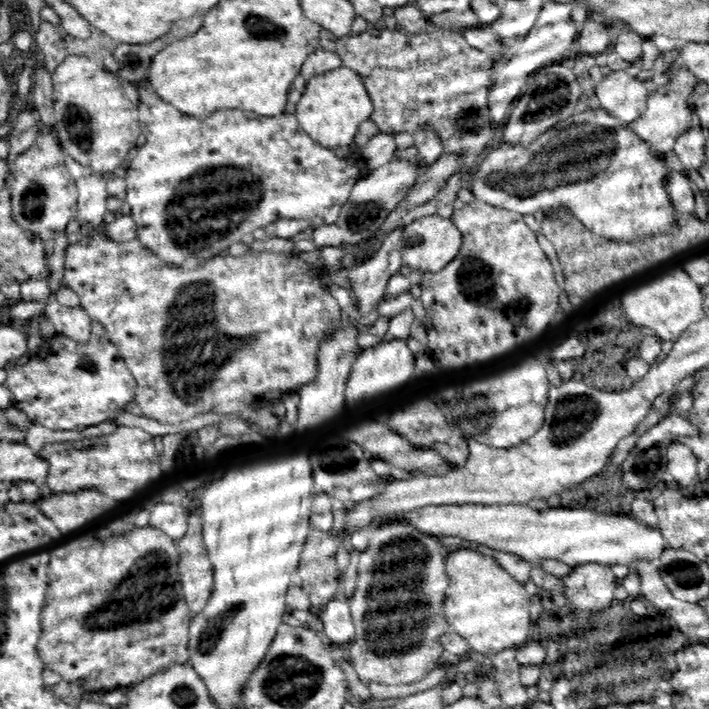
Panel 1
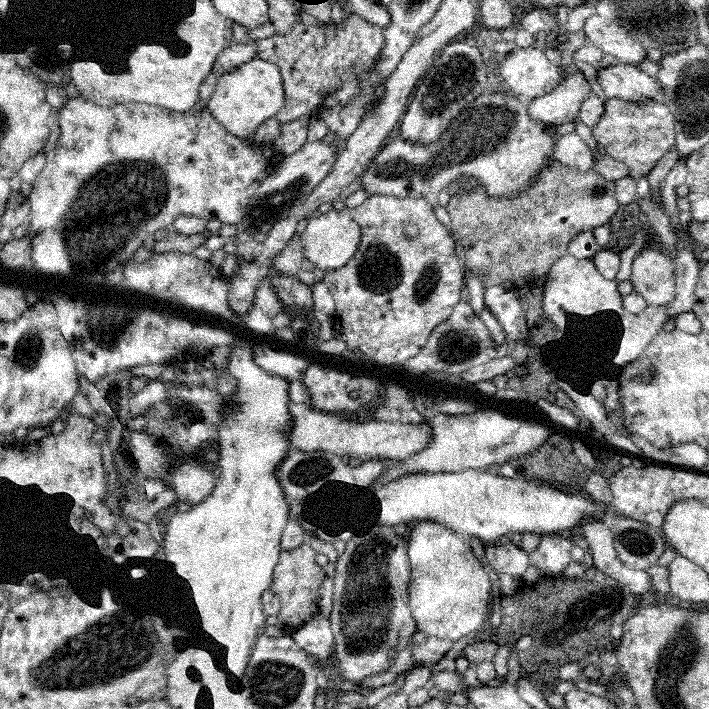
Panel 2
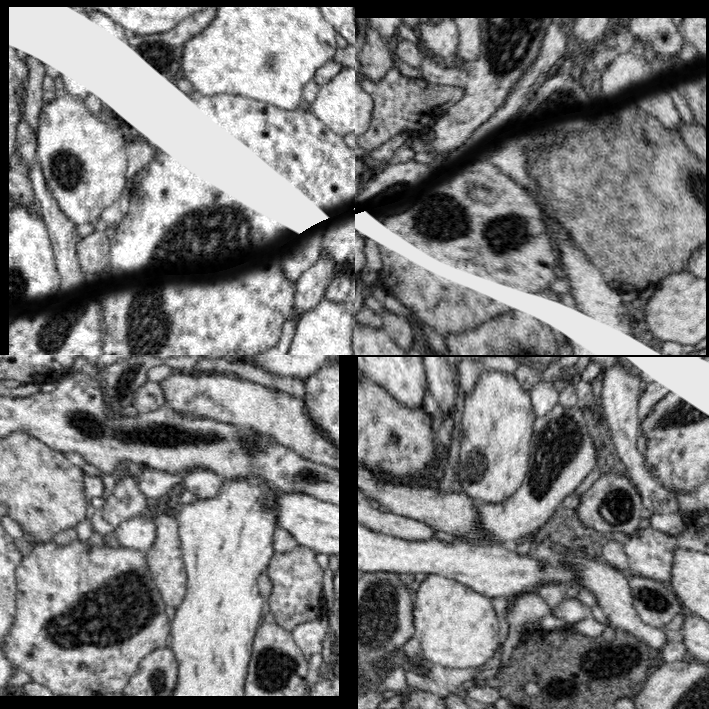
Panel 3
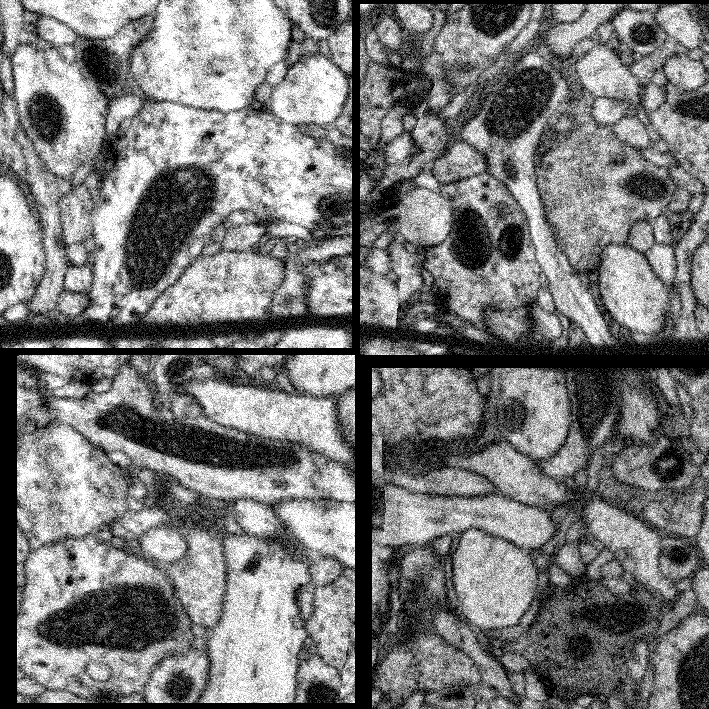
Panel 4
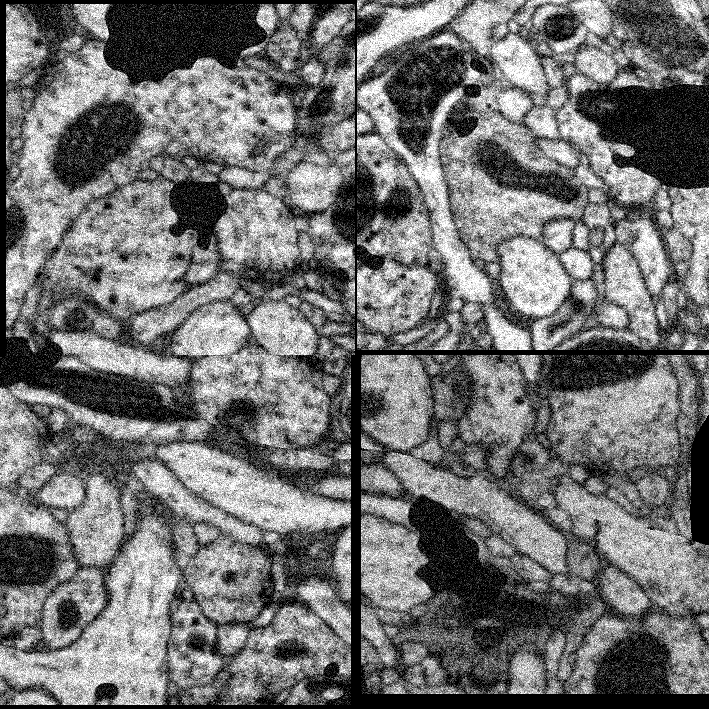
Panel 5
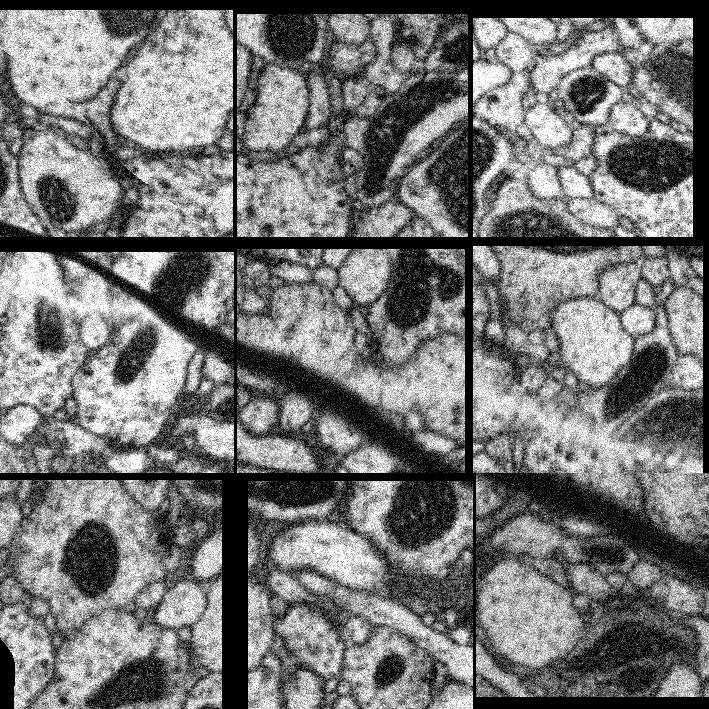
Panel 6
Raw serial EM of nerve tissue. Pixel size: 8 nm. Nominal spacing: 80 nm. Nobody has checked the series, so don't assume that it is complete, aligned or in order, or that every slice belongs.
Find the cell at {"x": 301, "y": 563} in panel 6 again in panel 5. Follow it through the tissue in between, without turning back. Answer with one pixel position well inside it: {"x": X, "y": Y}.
{"x": 270, "y": 504}

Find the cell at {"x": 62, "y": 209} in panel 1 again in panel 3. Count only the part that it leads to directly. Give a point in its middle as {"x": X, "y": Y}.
{"x": 25, "y": 279}

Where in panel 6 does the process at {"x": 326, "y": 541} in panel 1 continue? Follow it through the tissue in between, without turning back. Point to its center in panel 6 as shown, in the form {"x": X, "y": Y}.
{"x": 392, "y": 680}

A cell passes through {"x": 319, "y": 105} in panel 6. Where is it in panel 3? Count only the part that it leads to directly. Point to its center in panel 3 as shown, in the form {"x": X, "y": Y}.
{"x": 377, "y": 58}

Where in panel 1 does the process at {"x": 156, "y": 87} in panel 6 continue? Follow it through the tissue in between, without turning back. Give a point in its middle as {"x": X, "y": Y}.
{"x": 250, "y": 47}

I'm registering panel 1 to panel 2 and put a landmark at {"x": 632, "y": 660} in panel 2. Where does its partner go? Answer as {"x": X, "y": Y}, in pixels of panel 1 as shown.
{"x": 670, "y": 688}

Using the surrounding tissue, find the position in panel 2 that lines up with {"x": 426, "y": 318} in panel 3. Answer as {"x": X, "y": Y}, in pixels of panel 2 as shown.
{"x": 371, "y": 350}

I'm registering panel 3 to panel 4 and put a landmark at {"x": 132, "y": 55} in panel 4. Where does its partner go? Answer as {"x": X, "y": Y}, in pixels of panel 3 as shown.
{"x": 181, "y": 47}

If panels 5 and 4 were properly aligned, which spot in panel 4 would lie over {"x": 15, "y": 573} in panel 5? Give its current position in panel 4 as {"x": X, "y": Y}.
{"x": 105, "y": 628}

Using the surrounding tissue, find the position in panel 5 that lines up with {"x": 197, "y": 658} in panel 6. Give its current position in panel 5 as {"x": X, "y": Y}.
{"x": 63, "y": 542}

